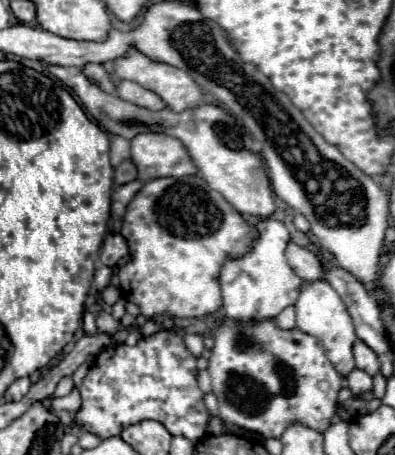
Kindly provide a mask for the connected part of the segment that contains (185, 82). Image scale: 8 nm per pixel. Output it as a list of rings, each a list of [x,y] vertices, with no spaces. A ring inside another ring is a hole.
[[[130,50],[124,58],[118,58],[114,62],[114,72],[116,76],[120,76],[122,80],[132,80],[132,82],[138,82],[140,86],[160,94],[160,98],[166,102],[166,106],[174,112],[182,112],[182,110],[188,110],[188,108],[196,108],[200,106],[202,102],[202,88],[188,76],[184,74],[184,70],[176,70],[174,66],[168,66],[168,64],[158,64],[158,62],[152,62],[148,56],[140,54],[138,50]]]

